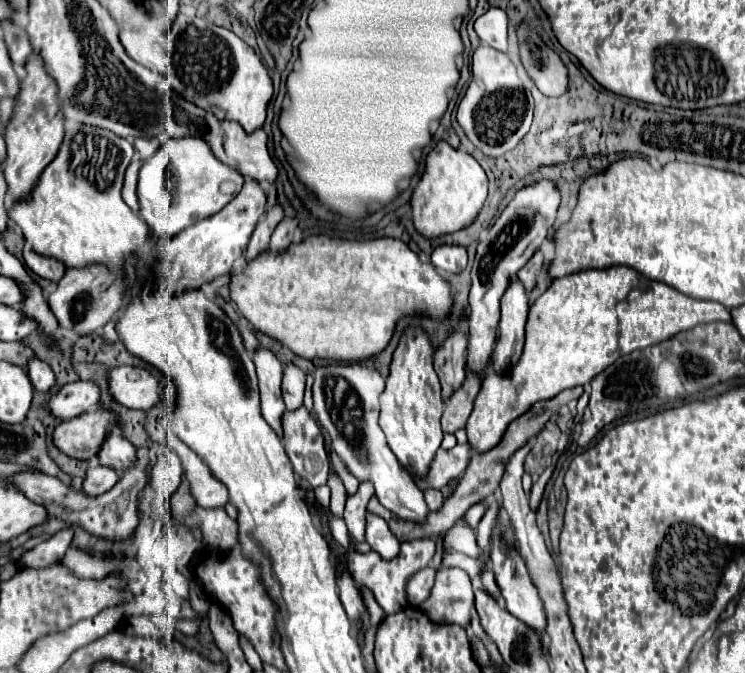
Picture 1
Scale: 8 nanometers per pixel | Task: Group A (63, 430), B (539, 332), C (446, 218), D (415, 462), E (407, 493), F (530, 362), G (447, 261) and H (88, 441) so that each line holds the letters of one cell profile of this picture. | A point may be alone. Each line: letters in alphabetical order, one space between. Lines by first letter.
A H
B F
C
D
E
G

